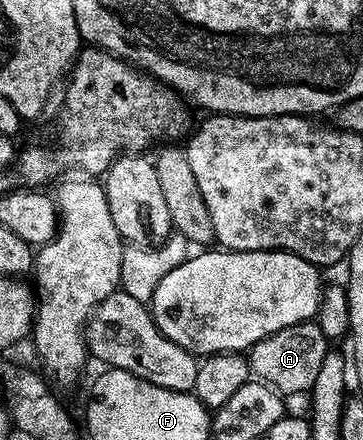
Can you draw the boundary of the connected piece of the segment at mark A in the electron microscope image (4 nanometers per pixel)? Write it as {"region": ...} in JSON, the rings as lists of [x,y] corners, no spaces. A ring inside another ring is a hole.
{"region":[[[318,322],[294,323],[289,329],[281,329],[250,347],[251,373],[256,380],[274,387],[284,396],[299,395],[302,391],[304,394],[310,392],[313,381],[317,381],[321,361],[325,361],[328,350],[329,340],[321,333]]]}

